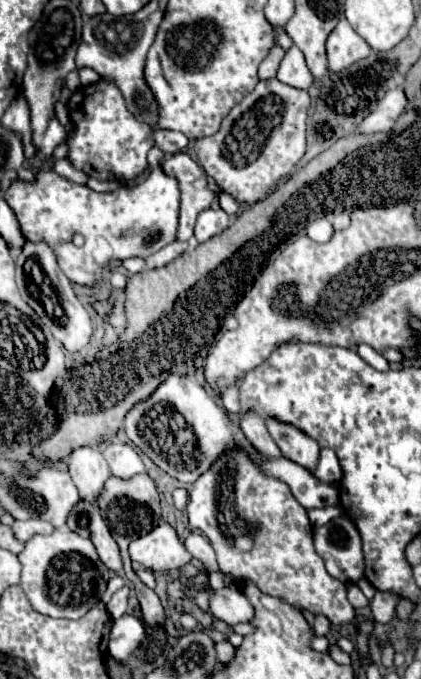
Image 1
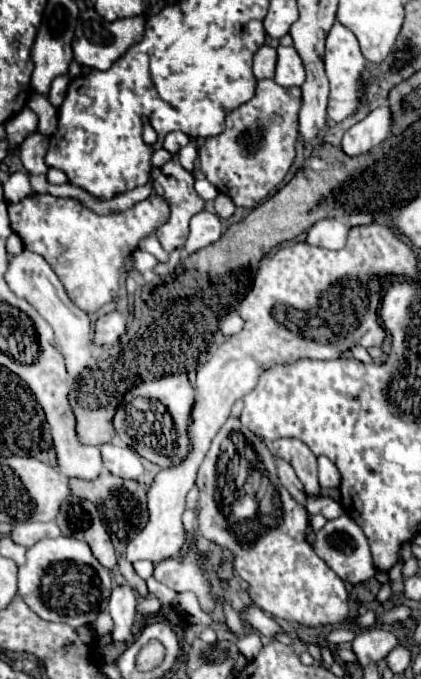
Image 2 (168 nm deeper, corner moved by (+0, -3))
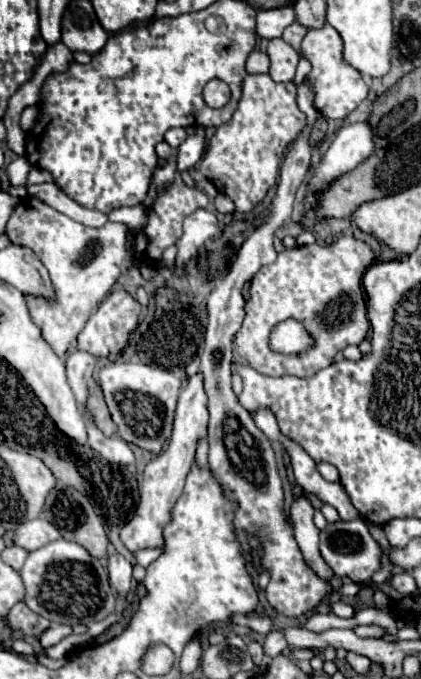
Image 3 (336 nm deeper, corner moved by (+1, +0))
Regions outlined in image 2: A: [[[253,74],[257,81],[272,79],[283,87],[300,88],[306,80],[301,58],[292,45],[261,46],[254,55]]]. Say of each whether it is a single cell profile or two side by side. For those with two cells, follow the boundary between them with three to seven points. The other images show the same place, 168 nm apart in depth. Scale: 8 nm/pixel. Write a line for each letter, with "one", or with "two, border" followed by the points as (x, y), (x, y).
A: two, border (276, 46), (276, 65), (274, 76), (271, 78)

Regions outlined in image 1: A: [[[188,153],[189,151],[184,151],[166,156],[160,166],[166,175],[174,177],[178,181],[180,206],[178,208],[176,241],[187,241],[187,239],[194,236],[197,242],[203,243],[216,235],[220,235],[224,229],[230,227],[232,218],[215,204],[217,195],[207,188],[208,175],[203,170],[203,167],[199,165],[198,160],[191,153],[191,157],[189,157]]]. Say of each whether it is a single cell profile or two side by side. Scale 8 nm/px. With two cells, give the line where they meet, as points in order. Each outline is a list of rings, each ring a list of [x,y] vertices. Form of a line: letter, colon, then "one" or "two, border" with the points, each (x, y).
A: two, border (215, 204), (205, 208), (196, 217), (193, 227), (194, 235)

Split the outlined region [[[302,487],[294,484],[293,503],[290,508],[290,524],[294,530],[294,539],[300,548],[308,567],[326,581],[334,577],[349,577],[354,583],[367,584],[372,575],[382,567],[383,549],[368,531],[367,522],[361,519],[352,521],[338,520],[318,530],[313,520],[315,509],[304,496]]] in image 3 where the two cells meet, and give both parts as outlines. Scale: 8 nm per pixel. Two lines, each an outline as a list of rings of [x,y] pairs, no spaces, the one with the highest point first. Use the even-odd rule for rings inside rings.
[[[294,484],[293,486],[293,503],[290,508],[290,524],[294,530],[294,539],[300,548],[302,557],[308,567],[326,581],[330,582],[336,574],[328,566],[326,560],[322,558],[319,548],[320,533],[313,520],[315,509],[304,496],[302,487]]]
[[[361,519],[338,520],[321,530],[320,553],[338,578],[349,577],[354,583],[367,584],[372,575],[382,567],[383,549],[368,530],[367,522]]]

